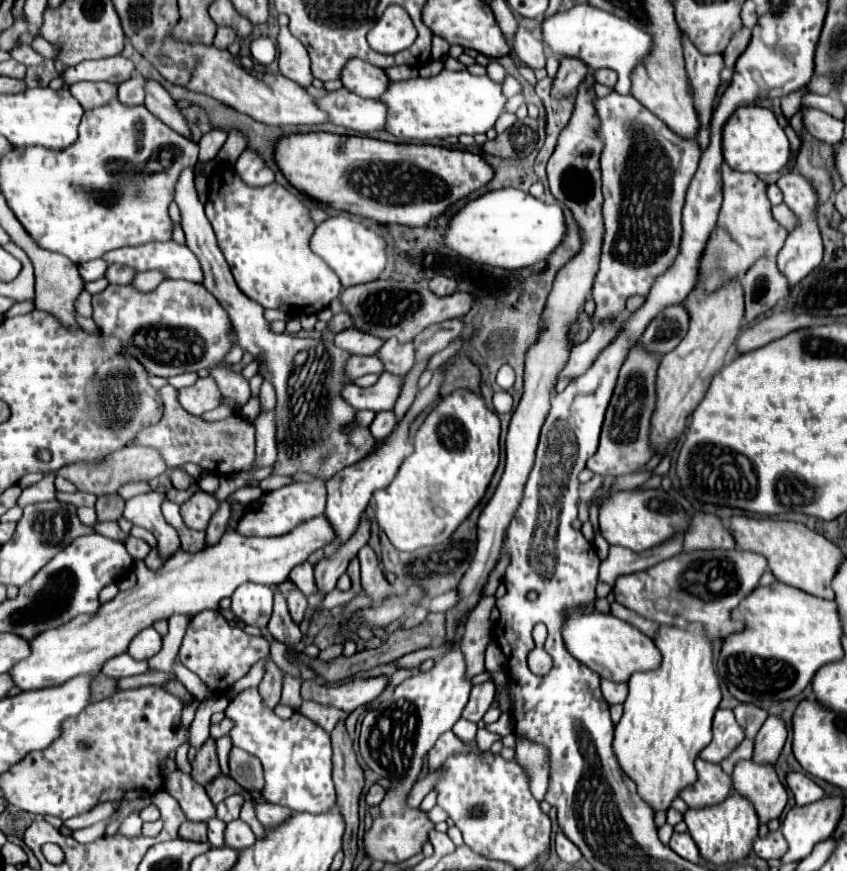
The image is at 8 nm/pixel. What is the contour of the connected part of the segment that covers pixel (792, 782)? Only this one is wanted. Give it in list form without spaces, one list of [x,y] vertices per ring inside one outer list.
[[[788,772],[786,774],[786,784],[792,790],[798,806],[804,806],[804,804],[810,804],[810,802],[816,802],[816,800],[824,798],[824,790],[818,784],[814,784],[806,774]]]

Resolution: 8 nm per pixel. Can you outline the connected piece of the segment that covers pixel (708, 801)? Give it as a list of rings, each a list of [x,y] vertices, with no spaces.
[[[696,760],[698,780],[696,784],[682,790],[680,798],[688,808],[706,808],[724,802],[732,792],[732,778],[718,766],[704,760]]]

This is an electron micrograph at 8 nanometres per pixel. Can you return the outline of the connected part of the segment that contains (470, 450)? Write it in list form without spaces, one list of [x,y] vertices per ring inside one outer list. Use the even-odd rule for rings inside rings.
[[[456,390],[440,400],[440,404],[426,416],[424,424],[414,436],[414,452],[402,462],[392,484],[374,494],[378,526],[386,532],[394,548],[402,552],[414,552],[424,546],[438,546],[450,538],[450,534],[468,518],[468,514],[486,494],[500,460],[498,438],[500,420],[496,412],[486,408],[480,394]]]

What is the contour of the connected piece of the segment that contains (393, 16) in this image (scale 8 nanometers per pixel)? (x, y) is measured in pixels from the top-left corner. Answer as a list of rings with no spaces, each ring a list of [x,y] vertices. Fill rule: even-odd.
[[[390,6],[378,24],[368,32],[368,44],[378,52],[400,52],[416,38],[410,16],[400,6]]]

